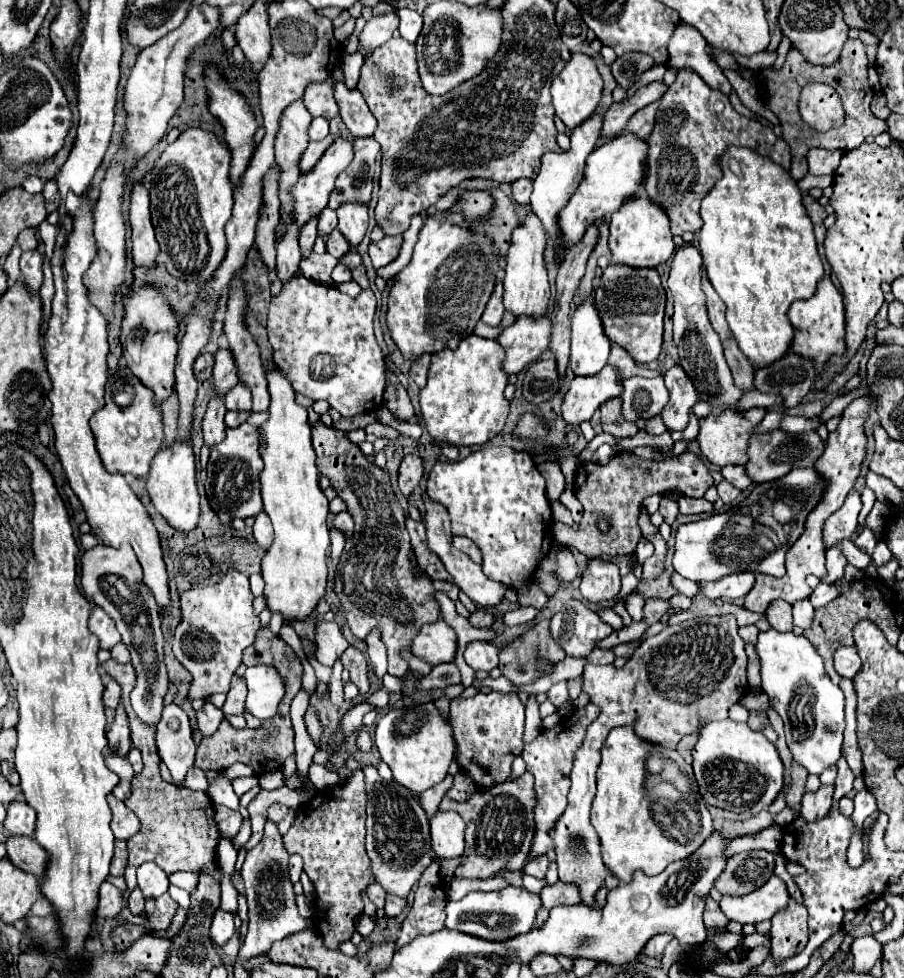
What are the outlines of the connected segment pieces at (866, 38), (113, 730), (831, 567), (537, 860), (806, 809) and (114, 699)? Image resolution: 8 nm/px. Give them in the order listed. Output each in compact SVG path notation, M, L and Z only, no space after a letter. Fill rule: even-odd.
M860 31L860 41L862 41L864 47L866 47L866 53L868 53L870 63L874 63L874 59L876 59L876 49L878 49L878 37L876 37L874 33L870 33L870 31Z
M120 703L116 709L116 719L110 727L110 731L106 733L108 737L108 745L116 755L128 755L130 747L132 747L132 739L130 739L130 727L128 727L128 715L124 711L124 705Z
M832 545L832 549L826 551L826 569L828 569L828 577L822 579L822 583L836 583L842 579L844 575L844 567L848 565L848 561L844 561L844 555L840 553L840 545Z
M544 855L544 857L534 857L532 861L528 861L526 863L526 867L524 867L524 873L526 875L532 875L532 877L536 877L536 879L544 879L544 875L546 875L546 869L548 869L548 857Z
M822 785L818 791L804 793L802 817L806 821L818 821L818 819L826 817L826 813L832 807L832 795L834 795L834 785Z
M110 679L110 681L106 683L104 693L102 693L102 699L104 699L104 705L106 705L108 709L116 709L116 705L120 703L120 685L118 685L114 679Z

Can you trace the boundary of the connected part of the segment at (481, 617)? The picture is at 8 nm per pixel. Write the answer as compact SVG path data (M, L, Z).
M476 609L474 613L470 613L468 621L472 623L472 627L478 627L478 629L484 629L484 627L490 627L494 623L494 615L484 611L484 609Z

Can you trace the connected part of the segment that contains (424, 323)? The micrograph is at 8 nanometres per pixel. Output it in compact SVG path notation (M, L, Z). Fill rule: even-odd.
M436 213L436 221L434 215L424 219L414 255L394 277L388 297L386 323L406 359L414 361L422 353L438 353L446 347L456 349L458 343L474 331L494 291L500 269L498 261L500 253L488 235L478 235L468 227L450 223L446 213Z

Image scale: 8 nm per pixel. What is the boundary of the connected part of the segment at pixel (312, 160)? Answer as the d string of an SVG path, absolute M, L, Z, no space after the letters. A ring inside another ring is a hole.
M328 135L326 139L322 141L310 141L306 153L304 153L304 159L300 163L302 171L308 171L308 169L314 169L316 167L316 161L322 157L322 153L326 153L326 149L334 143L334 135Z

